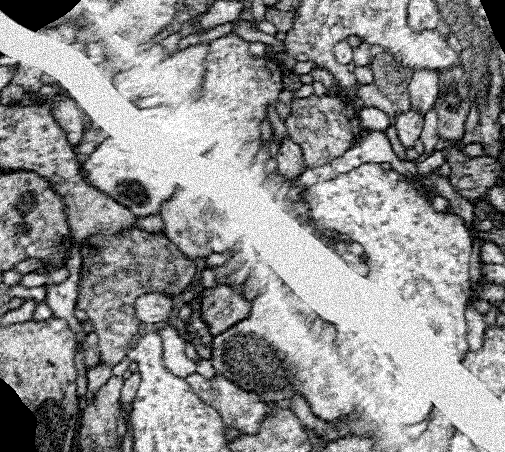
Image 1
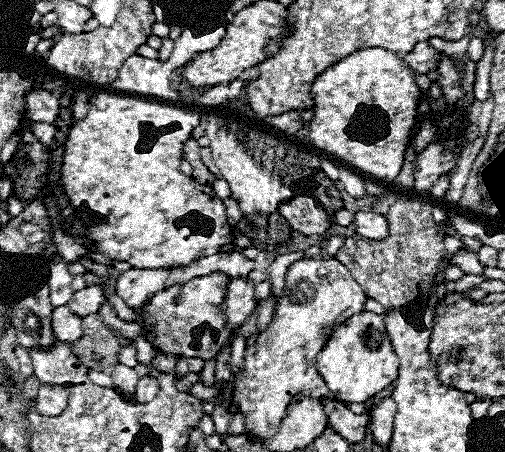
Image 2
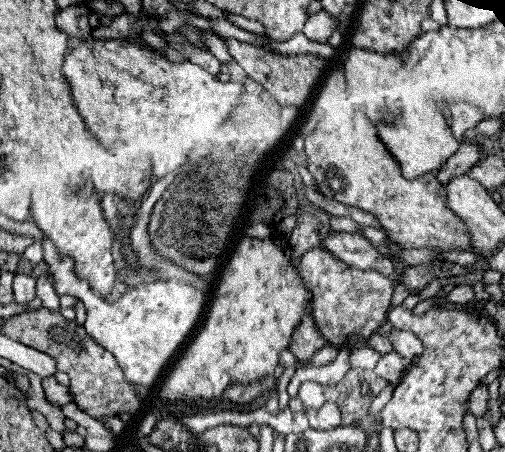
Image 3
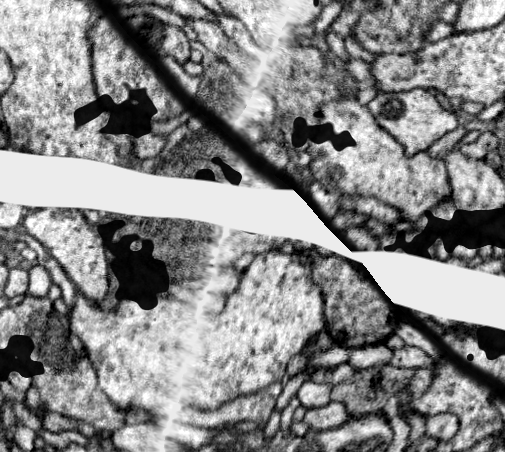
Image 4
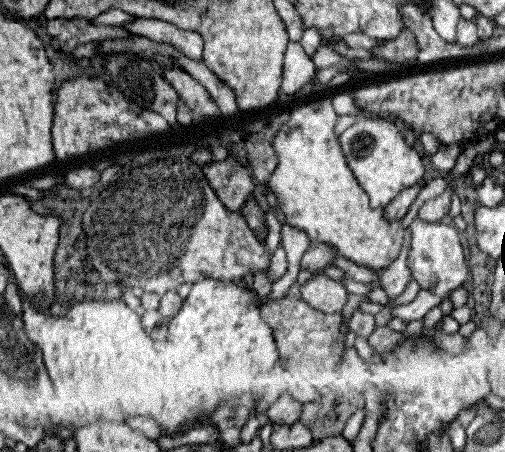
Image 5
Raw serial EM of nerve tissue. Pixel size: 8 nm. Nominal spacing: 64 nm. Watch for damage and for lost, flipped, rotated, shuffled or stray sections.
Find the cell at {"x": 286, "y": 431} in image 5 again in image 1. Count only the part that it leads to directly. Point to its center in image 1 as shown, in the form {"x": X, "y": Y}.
{"x": 424, "y": 89}

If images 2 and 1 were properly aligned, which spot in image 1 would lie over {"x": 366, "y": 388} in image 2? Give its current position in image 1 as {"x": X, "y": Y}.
{"x": 109, "y": 147}

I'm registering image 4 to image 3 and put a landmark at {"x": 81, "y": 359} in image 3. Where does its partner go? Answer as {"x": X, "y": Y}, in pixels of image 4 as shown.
{"x": 58, "y": 367}

